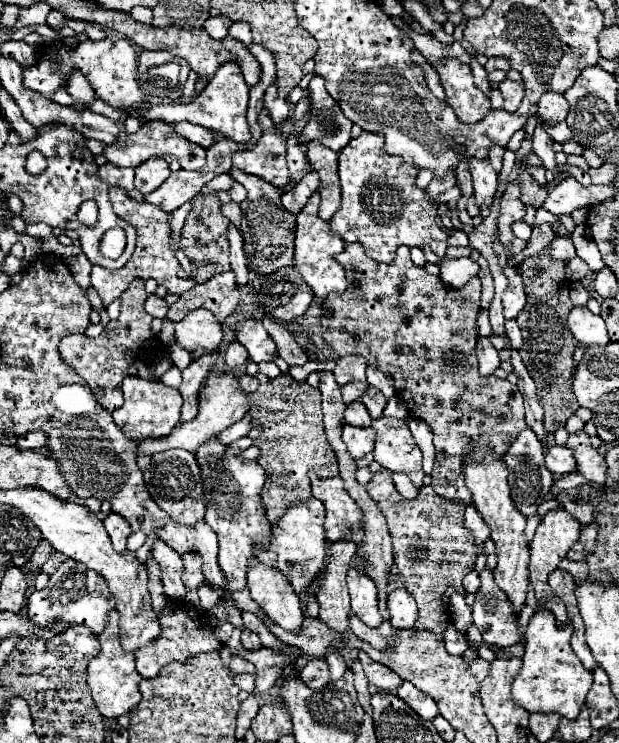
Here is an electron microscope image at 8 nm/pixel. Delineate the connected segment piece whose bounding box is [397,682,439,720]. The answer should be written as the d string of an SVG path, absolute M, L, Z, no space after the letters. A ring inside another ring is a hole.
M403 682L397 688L397 696L401 696L425 720L431 720L439 714L435 700L431 696L427 696L425 692L421 692L419 688L415 688L411 682Z

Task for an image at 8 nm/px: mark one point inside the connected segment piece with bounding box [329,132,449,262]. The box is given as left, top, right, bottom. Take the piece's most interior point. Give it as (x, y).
(381, 208)

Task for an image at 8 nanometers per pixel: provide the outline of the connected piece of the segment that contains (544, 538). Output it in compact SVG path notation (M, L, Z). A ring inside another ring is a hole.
M557 508L557 510L549 510L543 516L543 520L541 520L541 524L539 524L539 528L537 528L531 544L529 544L529 548L531 548L529 580L531 580L531 586L535 588L537 604L541 608L547 608L547 610L555 612L559 626L565 624L565 604L563 604L563 600L559 600L559 596L555 596L555 592L551 592L551 586L549 586L547 578L559 566L559 562L567 556L567 550L579 540L579 534L581 534L581 524L565 508ZM559 612L563 612L563 616Z

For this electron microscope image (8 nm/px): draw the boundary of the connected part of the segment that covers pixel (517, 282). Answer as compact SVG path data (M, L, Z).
M505 266L505 274L509 278L509 286L503 292L503 314L505 318L517 318L517 314L525 308L525 288L521 276L515 272L515 268Z

